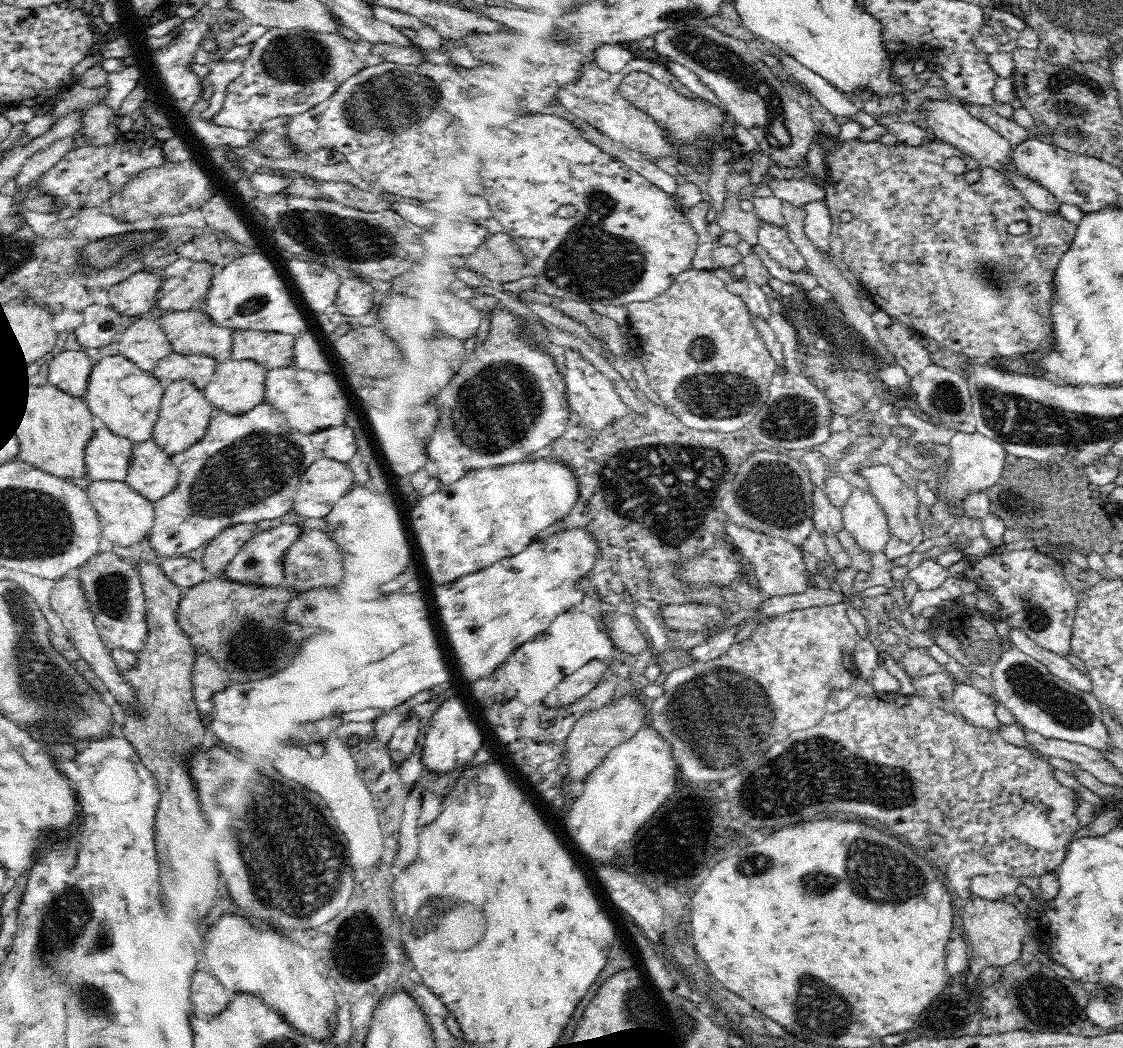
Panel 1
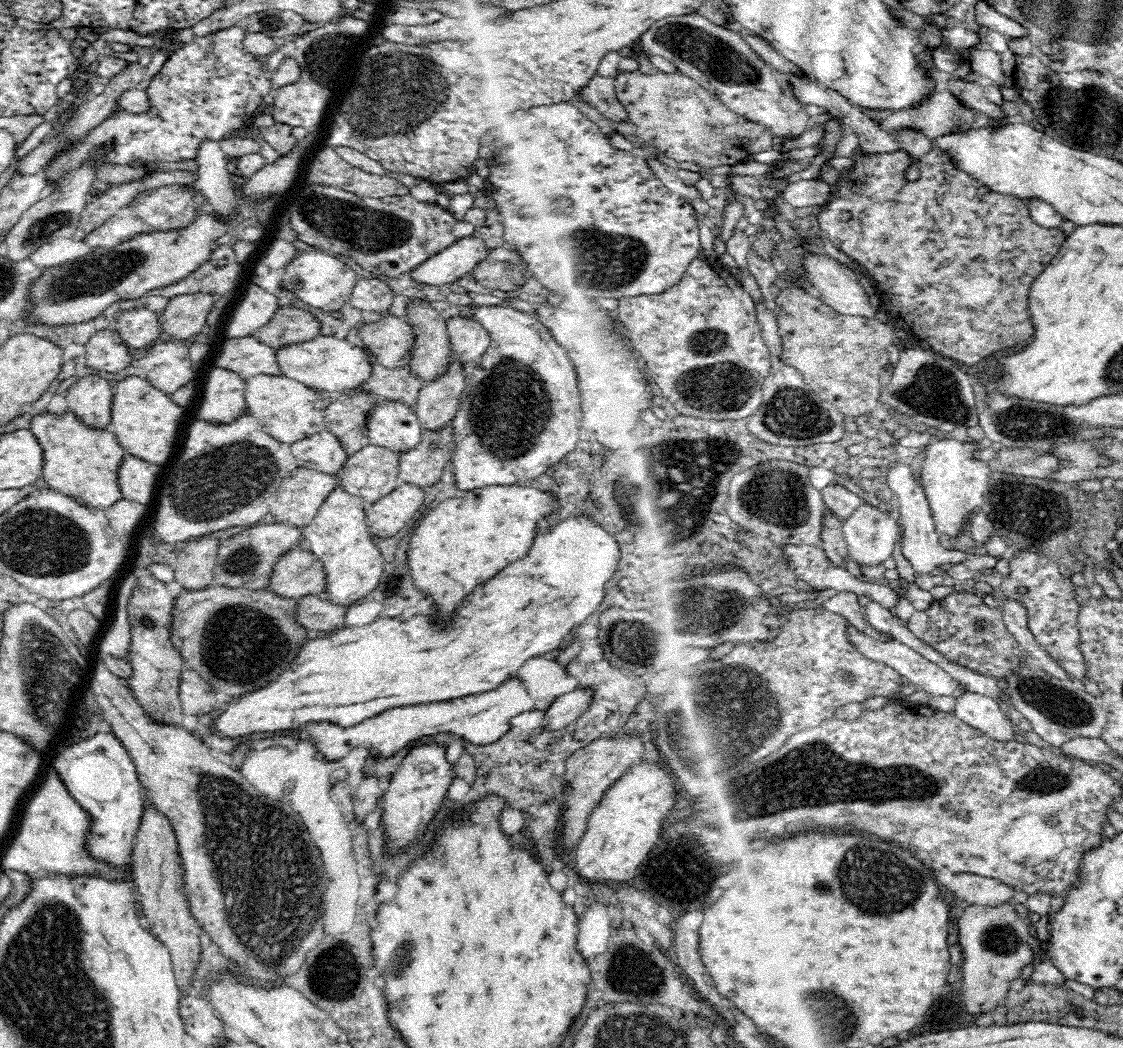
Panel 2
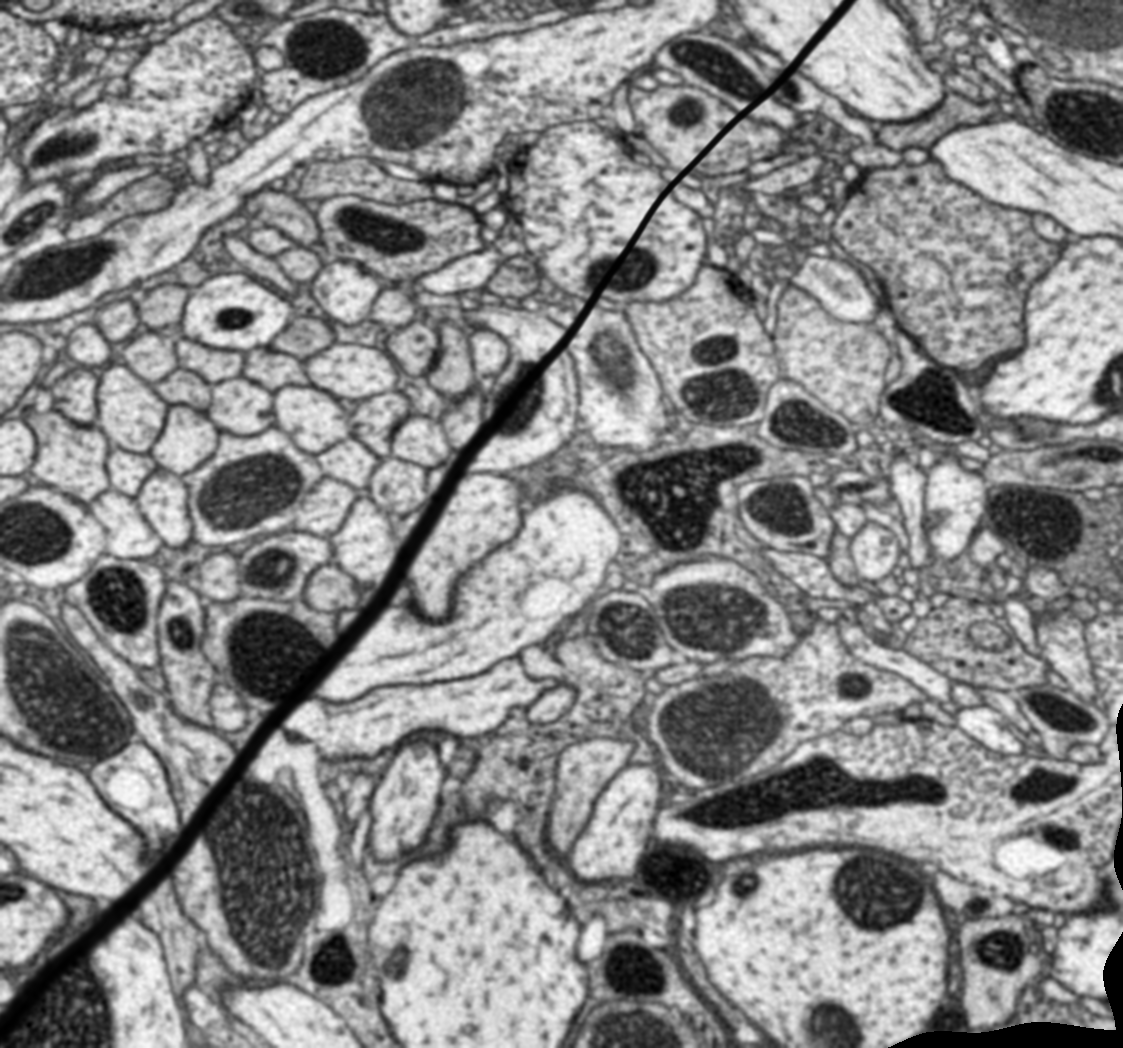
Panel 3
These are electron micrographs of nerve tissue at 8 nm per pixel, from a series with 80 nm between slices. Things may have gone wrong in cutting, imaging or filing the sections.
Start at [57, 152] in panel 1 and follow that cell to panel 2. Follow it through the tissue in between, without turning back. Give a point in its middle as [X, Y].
[23, 192]

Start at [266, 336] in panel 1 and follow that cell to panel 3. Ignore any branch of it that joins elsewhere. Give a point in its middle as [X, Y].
[273, 368]

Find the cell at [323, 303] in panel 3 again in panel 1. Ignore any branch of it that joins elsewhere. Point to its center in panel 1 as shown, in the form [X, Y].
[310, 287]

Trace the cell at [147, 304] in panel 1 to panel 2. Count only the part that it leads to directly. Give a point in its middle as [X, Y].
[138, 328]

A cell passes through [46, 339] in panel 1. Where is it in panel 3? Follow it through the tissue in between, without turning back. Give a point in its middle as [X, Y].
[8, 366]

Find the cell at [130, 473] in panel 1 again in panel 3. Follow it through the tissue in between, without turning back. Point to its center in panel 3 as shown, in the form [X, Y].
[163, 499]

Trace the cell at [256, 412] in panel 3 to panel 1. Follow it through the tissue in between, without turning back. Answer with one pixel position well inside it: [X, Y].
[237, 387]

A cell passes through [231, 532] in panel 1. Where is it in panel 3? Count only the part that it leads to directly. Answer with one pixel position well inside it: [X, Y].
[219, 577]

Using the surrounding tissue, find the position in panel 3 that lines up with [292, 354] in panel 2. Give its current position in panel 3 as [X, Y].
[314, 360]

